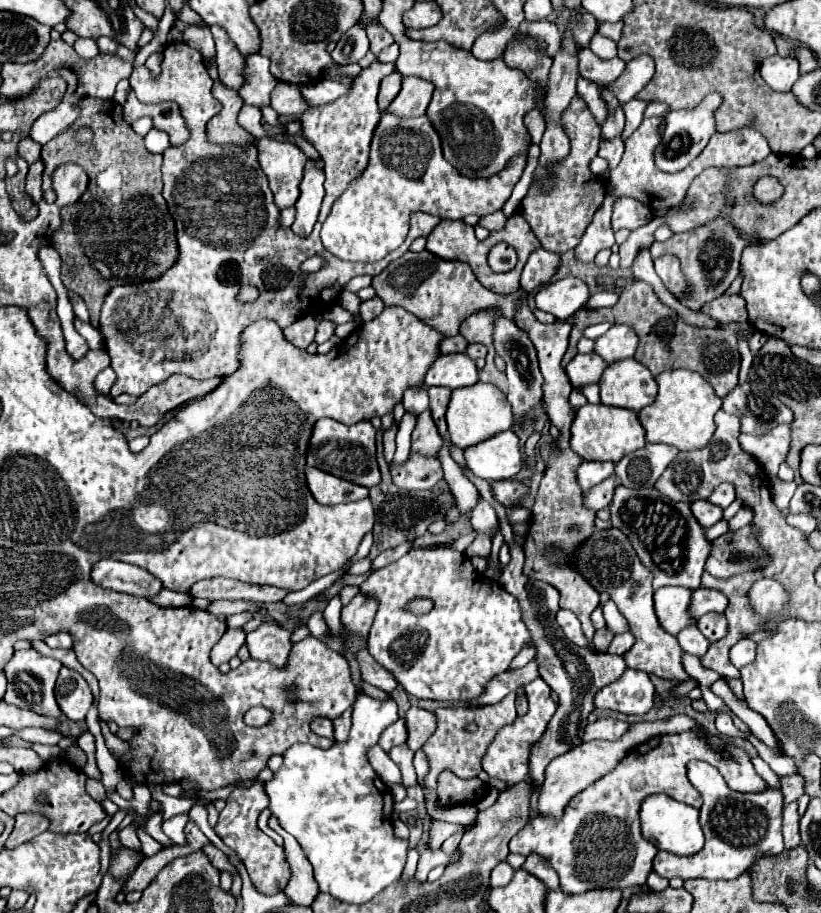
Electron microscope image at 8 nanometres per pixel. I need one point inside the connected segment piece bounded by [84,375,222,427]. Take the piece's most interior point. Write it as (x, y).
(150, 407)

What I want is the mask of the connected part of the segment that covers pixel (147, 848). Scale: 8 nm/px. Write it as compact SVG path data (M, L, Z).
M146 831L138 833L138 837L140 837L140 841L142 841L142 853L144 853L146 857L152 857L152 855L156 855L156 853L162 849L162 845L160 845L156 839L152 839Z

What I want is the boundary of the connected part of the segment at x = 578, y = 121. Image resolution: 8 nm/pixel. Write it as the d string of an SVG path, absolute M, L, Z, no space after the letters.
M578 97L572 99L570 107L564 111L562 125L566 135L570 137L570 155L564 159L564 165L556 167L556 175L560 179L560 185L556 185L556 193L552 197L540 197L534 191L530 191L528 197L522 199L520 213L530 223L530 229L542 243L542 247L550 253L566 253L568 249L574 249L580 243L580 237L584 235L588 223L592 221L592 215L604 201L606 185L604 181L590 171L590 161L598 155L598 139L600 139L600 127L596 121L592 121L592 113L588 113L588 107Z

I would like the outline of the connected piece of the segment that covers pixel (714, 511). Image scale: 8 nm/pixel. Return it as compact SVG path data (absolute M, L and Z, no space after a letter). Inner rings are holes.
M694 501L694 503L692 503L692 513L694 513L696 519L700 521L700 525L710 527L710 525L722 521L724 509L720 509L718 505L712 505L710 501Z

